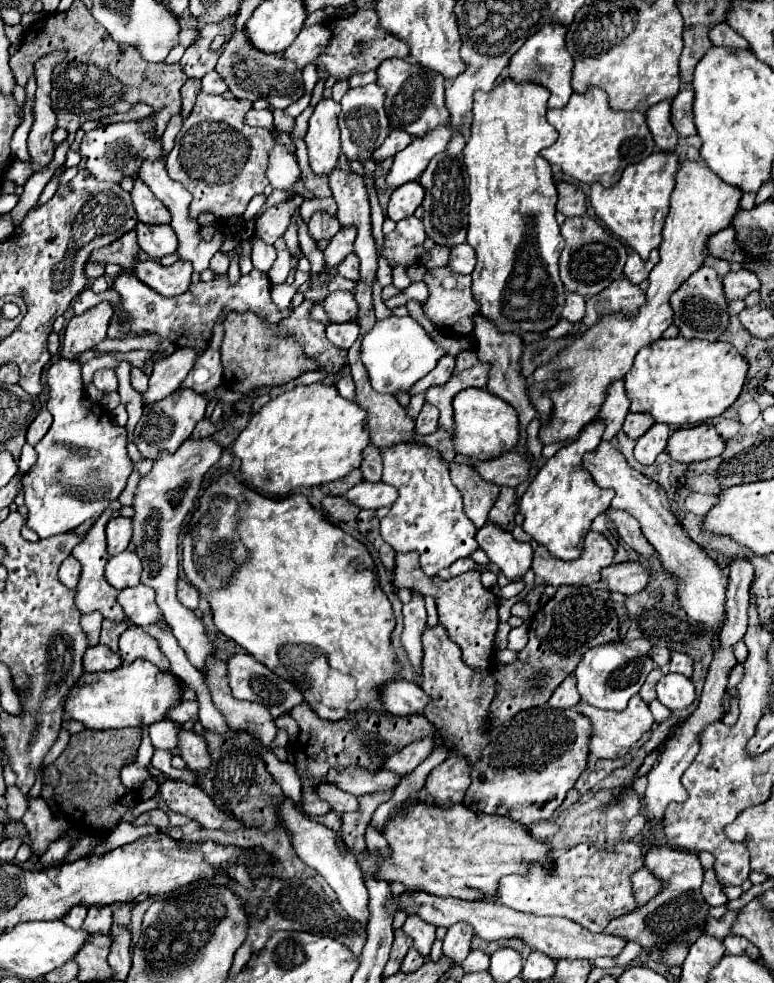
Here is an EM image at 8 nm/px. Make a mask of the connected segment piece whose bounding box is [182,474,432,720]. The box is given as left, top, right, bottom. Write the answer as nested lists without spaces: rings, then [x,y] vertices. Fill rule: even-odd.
[[[224,474],[218,482],[212,482],[204,490],[204,494],[200,498],[200,508],[194,510],[190,522],[186,524],[186,536],[184,536],[182,556],[184,556],[182,566],[184,566],[186,578],[210,602],[216,628],[224,636],[228,636],[236,644],[240,644],[244,650],[248,650],[250,656],[254,656],[258,662],[262,662],[264,666],[268,666],[276,676],[280,676],[284,680],[290,680],[302,692],[304,702],[308,702],[308,706],[320,718],[340,720],[340,718],[344,718],[344,716],[348,716],[352,712],[368,710],[368,704],[370,702],[382,702],[382,706],[390,714],[394,714],[394,716],[412,716],[412,714],[422,714],[424,708],[432,702],[430,696],[424,694],[418,684],[408,682],[408,680],[398,680],[402,666],[396,660],[396,652],[390,650],[392,630],[396,626],[396,618],[394,618],[392,604],[390,604],[388,596],[382,592],[382,588],[378,584],[378,578],[374,574],[374,560],[372,560],[370,552],[366,550],[366,546],[362,542],[358,542],[350,534],[346,534],[340,528],[336,528],[334,524],[330,524],[318,510],[314,510],[308,504],[308,500],[302,494],[292,494],[288,498],[272,500],[272,498],[260,496],[258,492],[254,492],[254,490],[246,488],[244,484],[236,482],[236,478],[232,474]]]

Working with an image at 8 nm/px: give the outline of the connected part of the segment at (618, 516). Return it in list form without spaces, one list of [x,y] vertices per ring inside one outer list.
[[[610,508],[608,516],[614,520],[614,524],[616,524],[616,528],[618,528],[622,540],[624,540],[638,556],[642,556],[642,558],[648,560],[648,558],[652,558],[652,556],[656,554],[656,550],[652,548],[652,544],[650,544],[650,542],[646,540],[646,536],[642,534],[640,524],[638,524],[628,512]]]

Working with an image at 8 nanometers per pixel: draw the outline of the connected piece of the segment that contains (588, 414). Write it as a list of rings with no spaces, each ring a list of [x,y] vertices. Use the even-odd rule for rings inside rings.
[[[684,160],[680,164],[680,170],[676,174],[676,188],[670,198],[670,212],[662,230],[662,244],[658,248],[660,262],[648,276],[650,286],[646,290],[646,304],[640,306],[640,312],[634,318],[614,314],[584,330],[582,338],[576,340],[576,344],[572,344],[564,356],[558,356],[556,360],[540,366],[530,378],[532,384],[558,382],[558,388],[550,392],[554,404],[552,416],[540,426],[538,434],[544,446],[576,440],[582,428],[596,418],[608,384],[624,378],[634,364],[634,356],[642,348],[654,344],[672,324],[672,308],[668,302],[672,292],[676,292],[676,288],[702,266],[702,260],[706,256],[706,238],[712,232],[720,232],[722,228],[730,226],[730,220],[738,210],[740,196],[742,190],[720,180],[720,176],[716,176],[716,172],[712,172],[704,160]]]

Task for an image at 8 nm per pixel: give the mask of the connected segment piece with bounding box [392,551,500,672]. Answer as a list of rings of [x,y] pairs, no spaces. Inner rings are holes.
[[[416,551],[408,554],[396,554],[394,564],[394,576],[392,576],[394,588],[416,588],[418,592],[424,592],[424,596],[434,596],[438,606],[438,620],[446,626],[452,642],[456,642],[462,650],[462,658],[470,668],[476,668],[480,672],[486,672],[494,664],[494,636],[498,628],[498,596],[494,596],[490,590],[486,590],[480,582],[480,572],[470,570],[456,578],[442,580],[438,576],[424,576],[420,570],[419,553]]]

